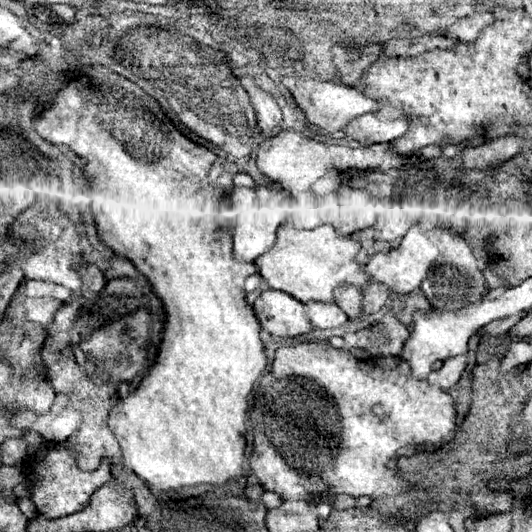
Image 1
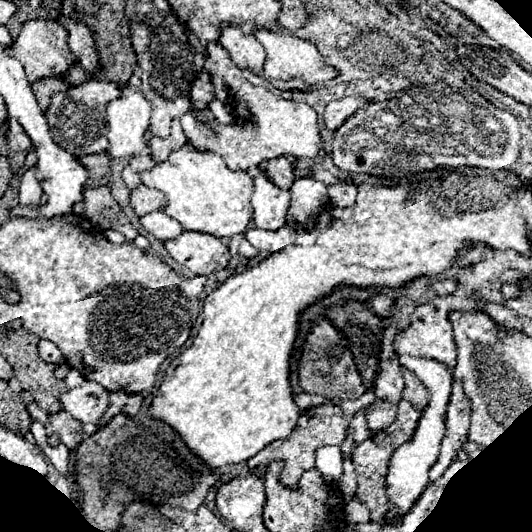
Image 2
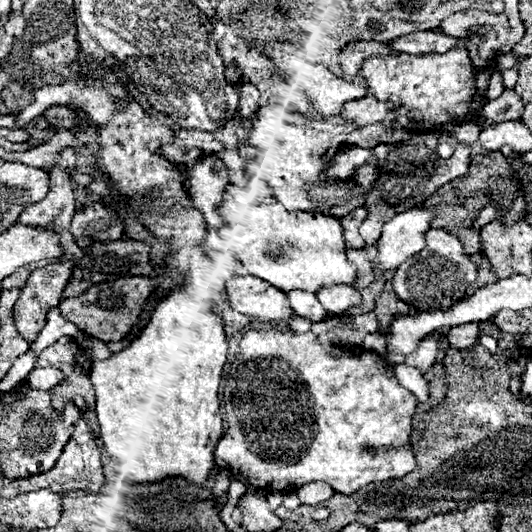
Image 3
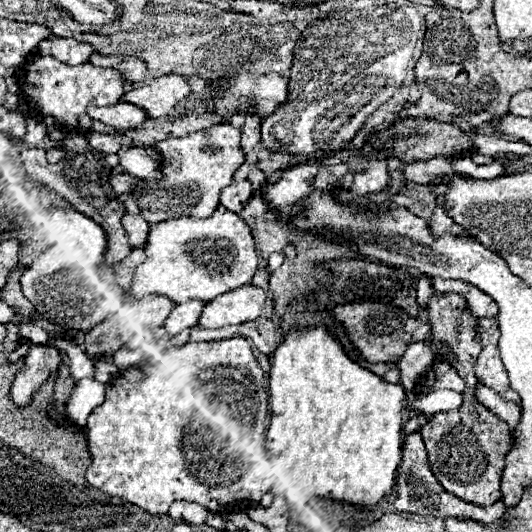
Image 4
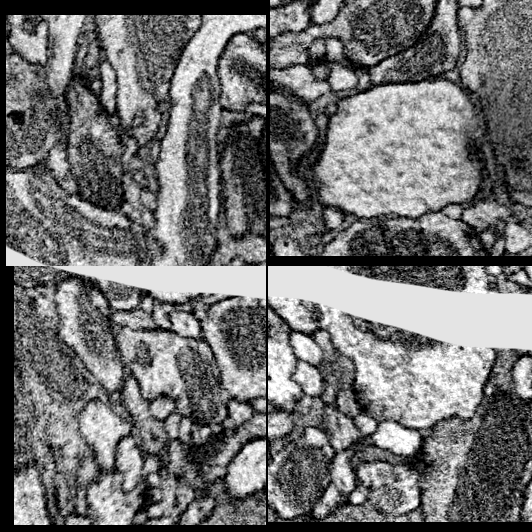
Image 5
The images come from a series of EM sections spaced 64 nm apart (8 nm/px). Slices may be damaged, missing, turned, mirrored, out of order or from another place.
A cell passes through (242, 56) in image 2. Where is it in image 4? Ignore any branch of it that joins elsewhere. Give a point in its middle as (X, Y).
(123, 117)

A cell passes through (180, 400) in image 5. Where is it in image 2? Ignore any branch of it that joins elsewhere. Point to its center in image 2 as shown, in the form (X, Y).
(283, 128)

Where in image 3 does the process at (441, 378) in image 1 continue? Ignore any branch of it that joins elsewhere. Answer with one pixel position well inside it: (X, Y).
(425, 355)

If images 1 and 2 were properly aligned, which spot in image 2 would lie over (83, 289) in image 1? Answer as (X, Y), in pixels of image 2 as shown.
(397, 345)

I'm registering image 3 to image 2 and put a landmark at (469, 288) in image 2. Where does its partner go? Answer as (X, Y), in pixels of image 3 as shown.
(44, 156)

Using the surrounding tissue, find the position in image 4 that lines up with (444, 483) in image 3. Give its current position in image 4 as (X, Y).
(57, 498)

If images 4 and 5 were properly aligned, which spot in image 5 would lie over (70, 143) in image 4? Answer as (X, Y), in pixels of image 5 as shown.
(168, 487)

